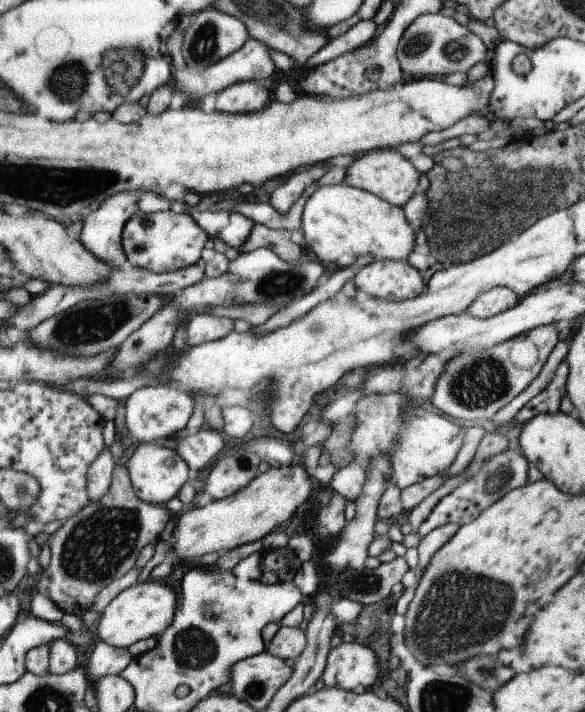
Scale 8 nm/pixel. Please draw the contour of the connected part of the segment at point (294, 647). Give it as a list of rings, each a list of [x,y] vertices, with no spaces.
[[[281,626],[274,638],[267,644],[268,648],[265,648],[265,651],[284,661],[288,658],[297,659],[304,652],[306,643],[305,630],[300,627]]]

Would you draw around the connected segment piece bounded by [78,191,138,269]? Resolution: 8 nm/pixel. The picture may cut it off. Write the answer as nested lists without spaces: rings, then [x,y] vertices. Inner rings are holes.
[[[122,191],[112,195],[96,211],[92,211],[83,219],[83,227],[78,239],[84,248],[102,262],[106,262],[112,269],[120,269],[127,265],[126,253],[122,242],[123,228],[133,215],[138,212],[138,198],[132,191]]]

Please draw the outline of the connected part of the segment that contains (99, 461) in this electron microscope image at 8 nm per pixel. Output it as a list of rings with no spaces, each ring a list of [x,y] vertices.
[[[104,447],[87,472],[87,489],[91,502],[100,502],[109,492],[117,460],[110,447]]]

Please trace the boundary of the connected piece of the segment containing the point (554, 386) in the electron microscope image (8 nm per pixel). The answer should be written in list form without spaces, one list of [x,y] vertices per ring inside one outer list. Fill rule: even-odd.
[[[564,360],[558,368],[552,382],[548,382],[540,394],[536,394],[528,404],[518,411],[514,416],[512,425],[522,425],[530,422],[534,416],[539,414],[558,414],[560,412],[560,404],[564,397],[567,396],[565,384],[569,373],[568,362]]]

